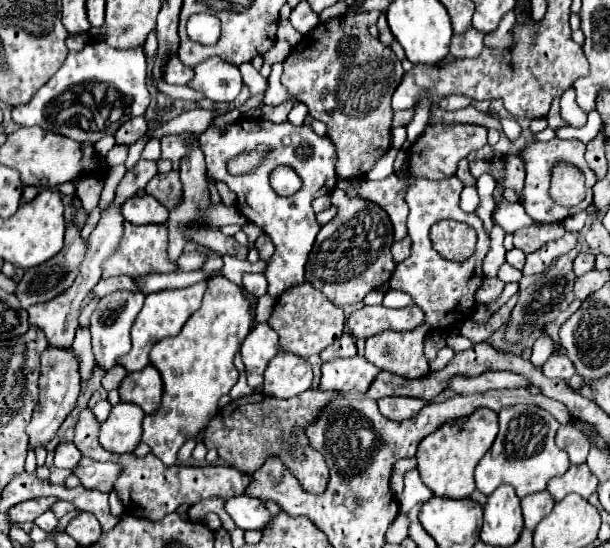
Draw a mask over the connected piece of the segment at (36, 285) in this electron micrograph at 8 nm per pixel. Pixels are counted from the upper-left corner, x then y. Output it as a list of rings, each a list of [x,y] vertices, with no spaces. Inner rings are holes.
[[[76,224],[68,226],[62,252],[56,254],[52,260],[44,262],[42,266],[36,266],[36,268],[30,268],[30,270],[24,272],[24,278],[20,280],[18,290],[16,290],[16,296],[22,302],[22,306],[28,308],[28,306],[34,306],[34,304],[42,304],[42,302],[48,302],[48,300],[56,298],[58,294],[62,294],[72,284],[72,280],[76,278],[78,266],[80,266],[80,262],[84,258],[84,252],[86,252],[86,242],[80,238],[78,226]]]

